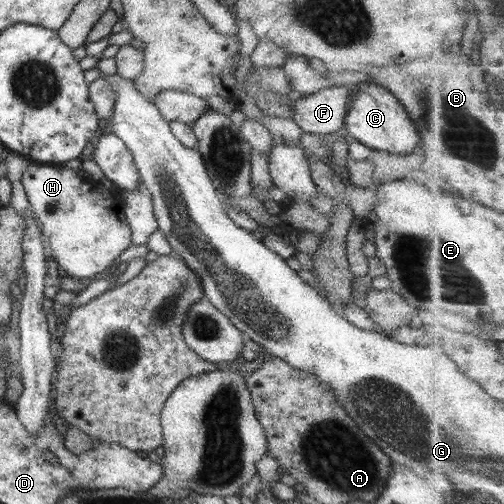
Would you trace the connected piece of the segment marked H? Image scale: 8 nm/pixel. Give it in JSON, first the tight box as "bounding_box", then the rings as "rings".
{"bounding_box":[20,162,131,279],"rings":[[[30,162],[20,178],[29,210],[41,223],[45,247],[54,257],[61,274],[73,279],[109,275],[115,258],[131,245],[131,233],[122,211],[118,191],[107,191],[96,181],[79,177],[63,164]]]}

